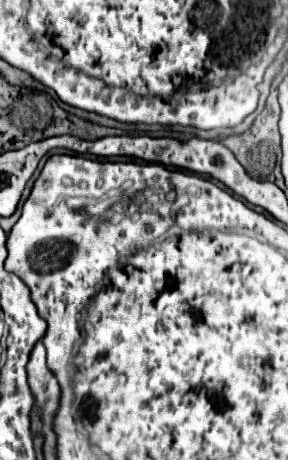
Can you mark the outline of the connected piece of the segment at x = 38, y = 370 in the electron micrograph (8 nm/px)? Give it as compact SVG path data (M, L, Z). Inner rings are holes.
M42 339L34 345L28 361L28 385L32 389L32 395L36 399L36 407L42 407L42 421L44 427L54 429L54 415L56 409L60 409L60 385L56 381L56 375L46 365L46 349L42 345Z

